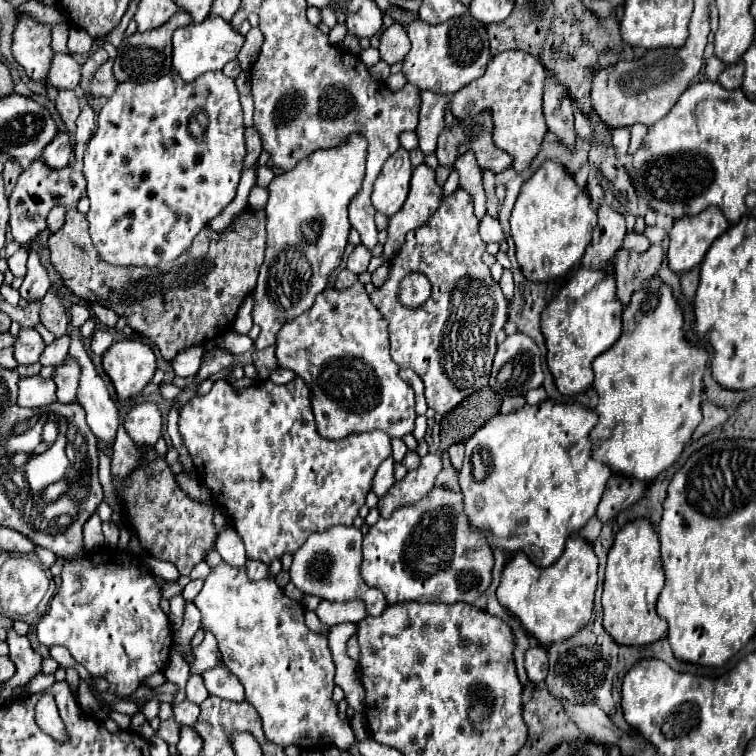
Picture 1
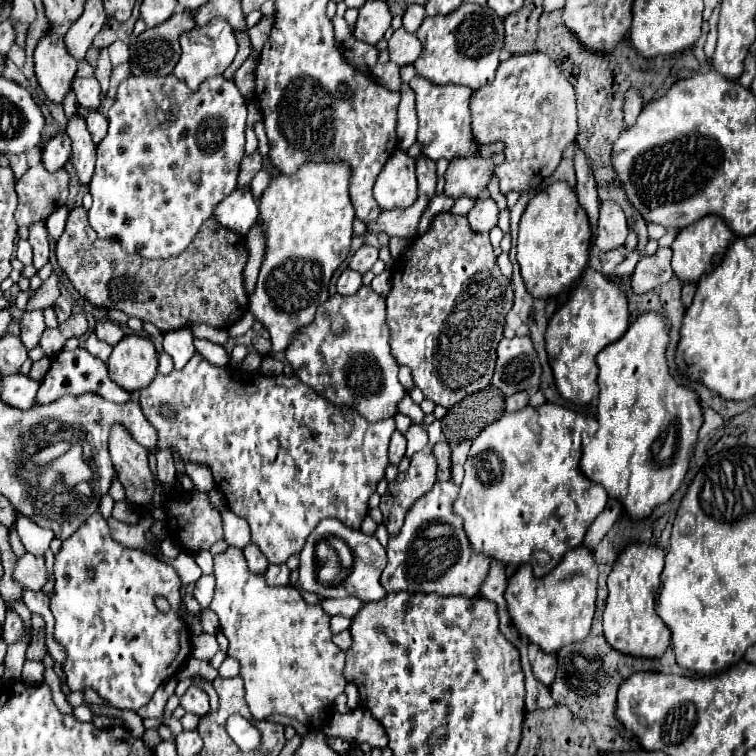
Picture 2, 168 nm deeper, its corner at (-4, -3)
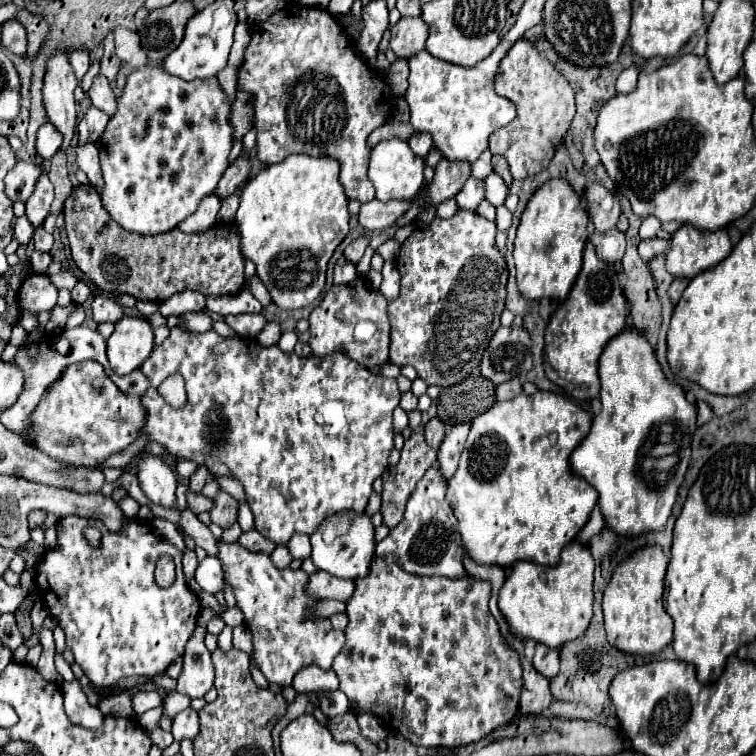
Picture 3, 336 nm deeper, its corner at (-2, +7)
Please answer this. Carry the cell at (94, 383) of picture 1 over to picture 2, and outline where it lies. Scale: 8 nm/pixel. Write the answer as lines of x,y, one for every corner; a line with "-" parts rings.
114,423
110,431
108,449
116,475
126,489
126,499
136,505
150,503
154,493
154,477
148,465
148,449
138,445
134,437
120,427
120,423

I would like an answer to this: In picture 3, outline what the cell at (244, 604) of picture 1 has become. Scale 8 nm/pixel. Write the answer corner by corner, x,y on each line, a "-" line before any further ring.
224,541
220,545
218,559
224,565
226,581
234,585
236,605
244,613
244,623
254,635
254,659
272,685
292,685
296,671
310,663
316,663
322,669
332,667
334,657
344,645
344,633
332,629
328,619
306,619
308,609
316,599
306,593
308,575
302,569
278,569
270,555
250,553
240,543

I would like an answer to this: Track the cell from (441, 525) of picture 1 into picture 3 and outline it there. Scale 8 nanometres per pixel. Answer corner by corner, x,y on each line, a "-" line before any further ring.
434,465
416,485
412,497
408,499
404,519
396,529
390,529
388,537
378,543
376,557
398,557
400,565
414,575
440,575
440,577
464,577
466,569
462,565
462,541
456,525
456,517
446,503
446,481
442,479
438,467

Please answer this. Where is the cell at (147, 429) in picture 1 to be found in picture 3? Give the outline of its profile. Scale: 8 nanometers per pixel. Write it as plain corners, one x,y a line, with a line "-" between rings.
80,361
64,369
60,381
48,389
32,413
32,433
36,433
32,445
52,459
94,469
106,457
120,453
128,443
136,441
144,419
146,411
138,397
120,393
98,361

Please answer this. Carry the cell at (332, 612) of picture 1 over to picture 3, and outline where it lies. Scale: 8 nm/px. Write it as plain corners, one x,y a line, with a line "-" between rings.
314,571
308,575
308,595
316,599
336,599
336,601
348,601
354,593
354,581
344,581
338,577
332,577
324,571

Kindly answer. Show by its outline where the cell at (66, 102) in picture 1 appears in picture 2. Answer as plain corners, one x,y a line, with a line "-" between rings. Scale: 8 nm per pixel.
80,113
72,115
68,119
66,133
72,139
72,163
76,169
76,175
82,183
90,183
94,161
96,161
96,145
90,139
90,133
86,129
86,121

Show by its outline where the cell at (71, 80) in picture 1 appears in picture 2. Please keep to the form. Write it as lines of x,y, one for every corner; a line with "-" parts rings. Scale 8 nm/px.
74,77
72,91
76,93
76,99
82,107
88,107
88,109
100,107
102,93
100,93
100,85
94,77

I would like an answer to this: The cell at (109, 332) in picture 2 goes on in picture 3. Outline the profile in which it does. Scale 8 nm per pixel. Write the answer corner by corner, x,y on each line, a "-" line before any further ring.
96,295
92,301
92,315
96,323
118,323
124,317
124,307
106,295

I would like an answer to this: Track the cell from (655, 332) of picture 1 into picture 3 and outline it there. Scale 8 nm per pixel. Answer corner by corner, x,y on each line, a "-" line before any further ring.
626,329
606,345
600,355
598,375
602,381
602,411
594,417
588,437
578,449
574,449
570,469
598,491
598,505
600,513
604,513
606,529
620,537
636,537
640,533
658,531
672,515
678,489
688,471
692,453
690,443
696,431
696,407
686,401
684,391
678,385
664,377
652,345
636,329

